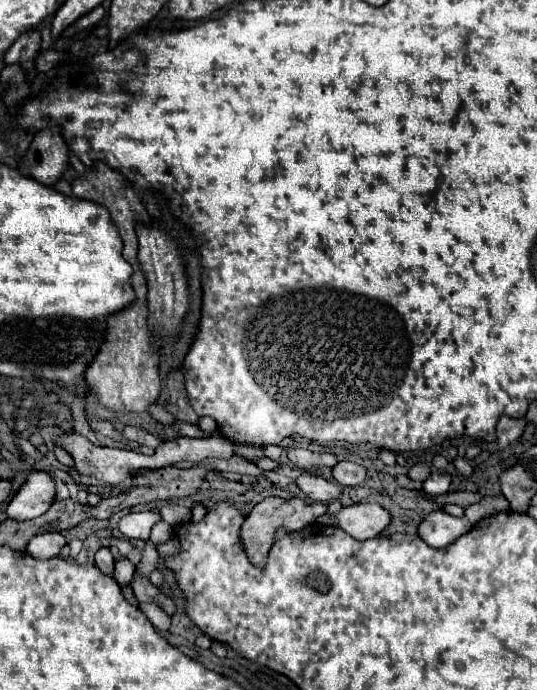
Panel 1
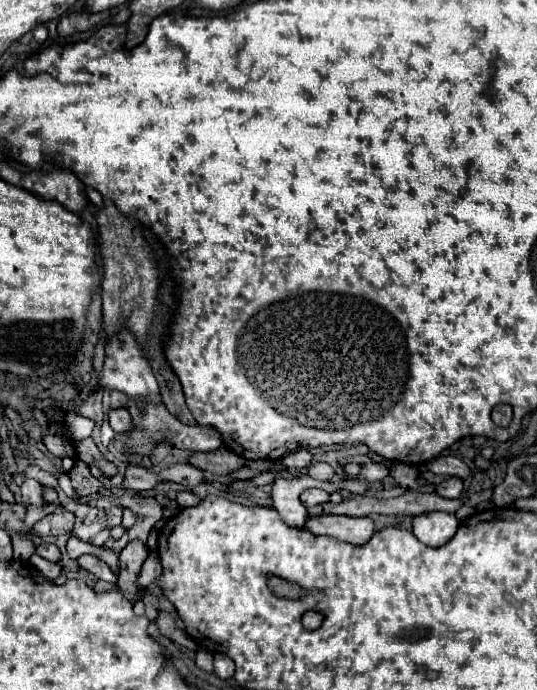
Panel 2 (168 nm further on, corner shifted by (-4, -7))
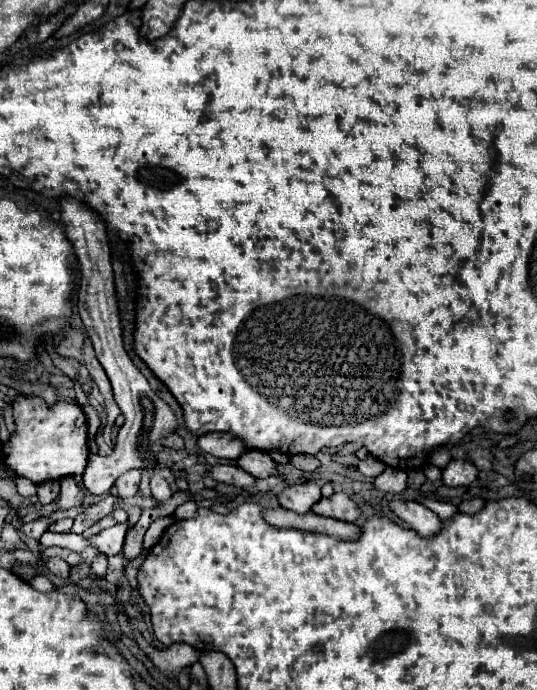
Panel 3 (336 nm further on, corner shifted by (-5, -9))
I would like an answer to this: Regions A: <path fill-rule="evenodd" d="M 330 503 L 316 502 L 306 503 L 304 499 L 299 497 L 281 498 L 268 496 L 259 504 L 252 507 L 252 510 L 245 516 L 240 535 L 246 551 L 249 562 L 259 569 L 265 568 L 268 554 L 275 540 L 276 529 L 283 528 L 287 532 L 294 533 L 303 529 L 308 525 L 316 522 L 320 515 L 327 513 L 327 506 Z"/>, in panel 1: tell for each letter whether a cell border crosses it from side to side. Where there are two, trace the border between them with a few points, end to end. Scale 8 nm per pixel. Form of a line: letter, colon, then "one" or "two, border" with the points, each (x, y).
A: one

